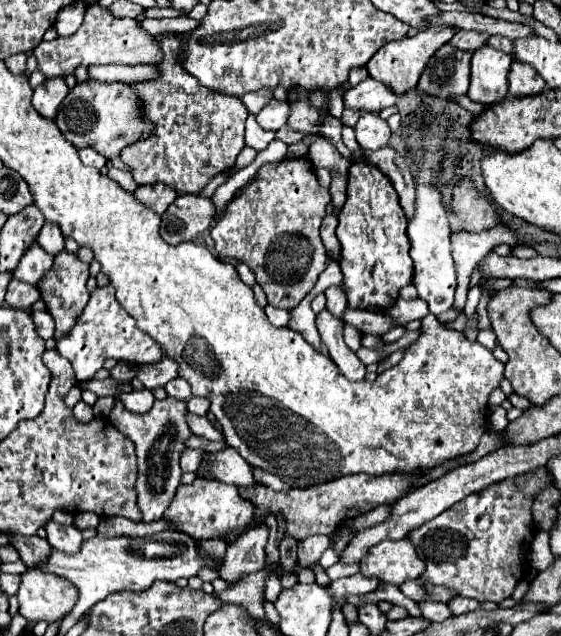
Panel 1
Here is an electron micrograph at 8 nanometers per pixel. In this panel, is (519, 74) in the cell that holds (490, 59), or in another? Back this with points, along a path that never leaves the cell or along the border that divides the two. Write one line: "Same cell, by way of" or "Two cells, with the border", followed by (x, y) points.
Two cells, with the border (508, 96), (508, 74), (510, 73), (510, 66), (512, 65), (513, 60)

